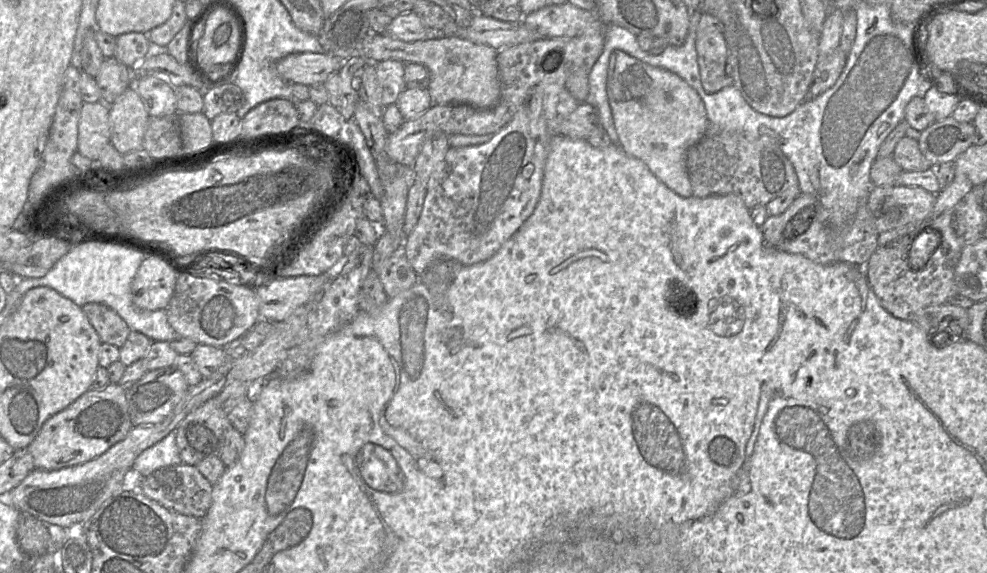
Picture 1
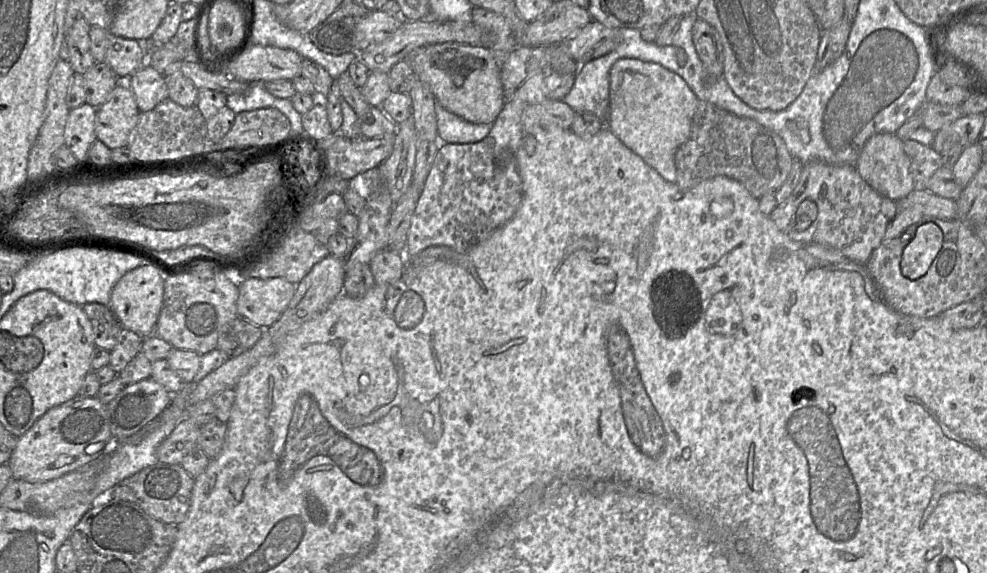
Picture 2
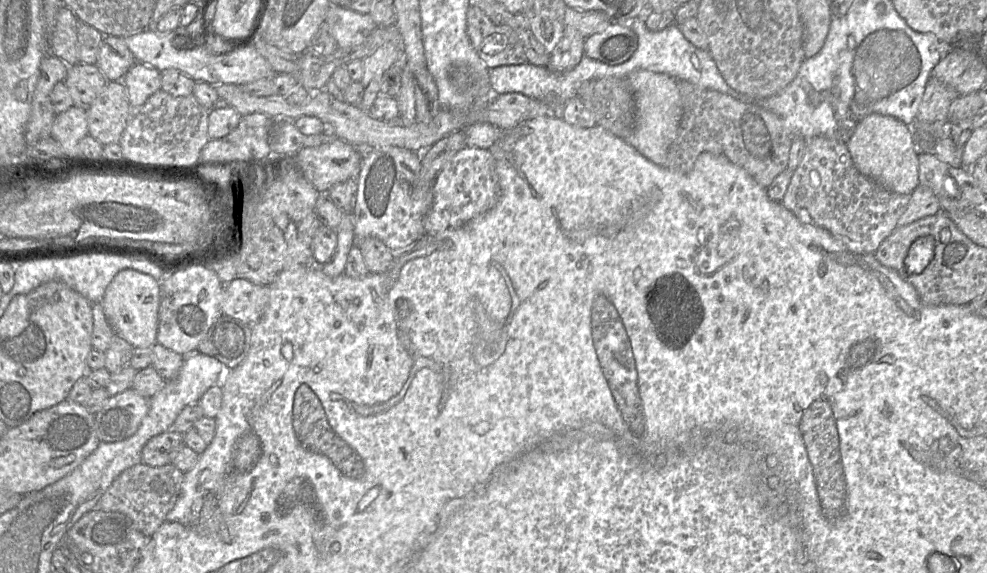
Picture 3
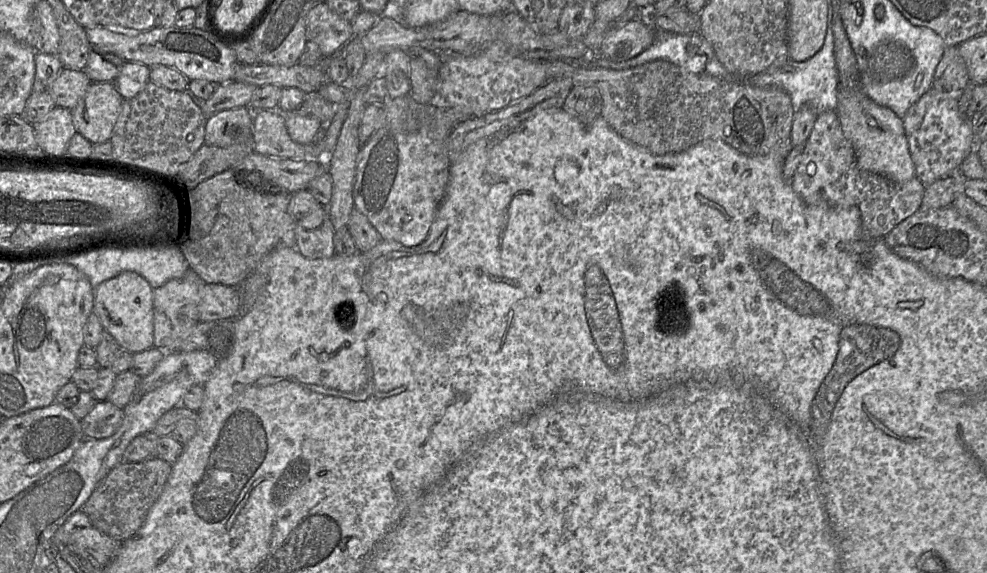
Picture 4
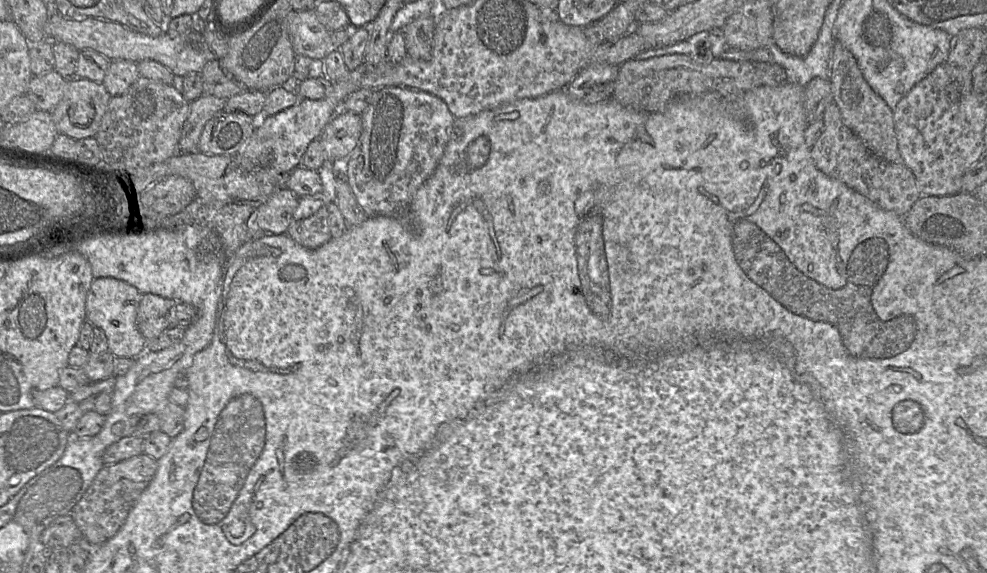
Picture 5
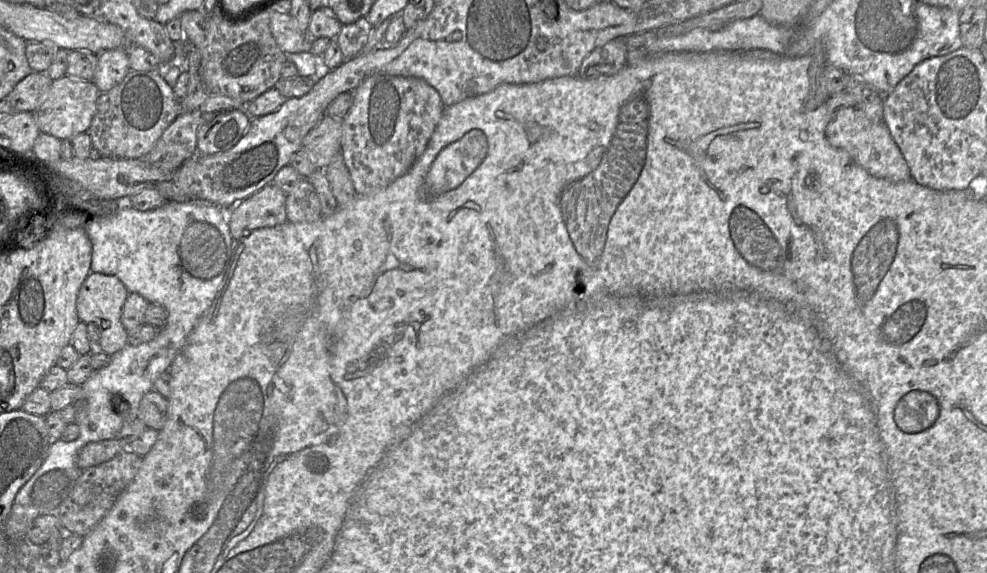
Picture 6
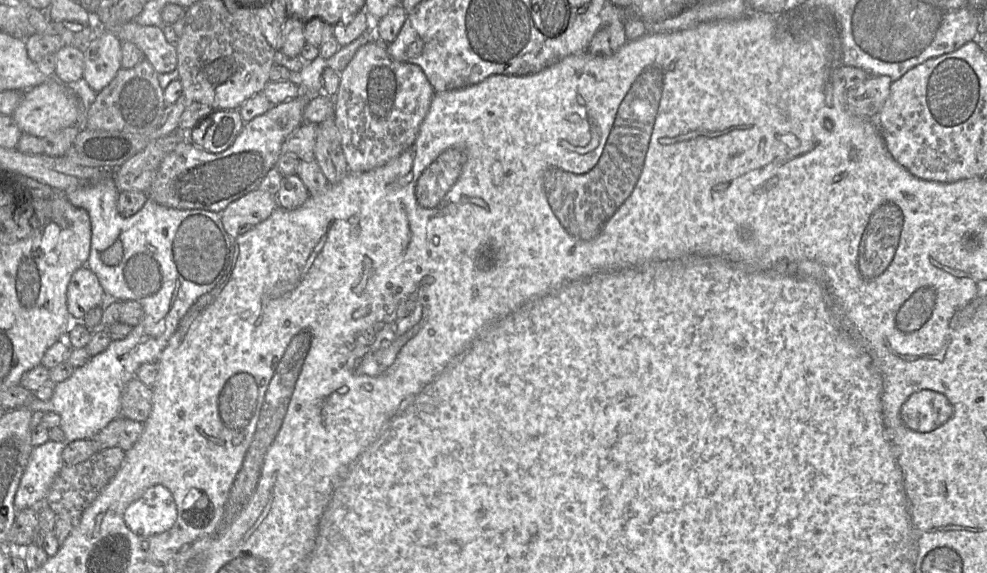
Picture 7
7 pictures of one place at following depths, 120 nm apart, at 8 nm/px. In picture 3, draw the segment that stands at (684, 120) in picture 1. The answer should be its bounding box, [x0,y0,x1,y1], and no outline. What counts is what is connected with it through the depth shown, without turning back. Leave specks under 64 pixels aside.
[623,70,682,166]

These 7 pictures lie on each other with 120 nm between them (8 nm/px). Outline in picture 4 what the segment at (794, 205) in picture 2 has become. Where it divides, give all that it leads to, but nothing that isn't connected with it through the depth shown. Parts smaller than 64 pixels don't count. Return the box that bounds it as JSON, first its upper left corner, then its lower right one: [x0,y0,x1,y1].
[791,110,925,239]

